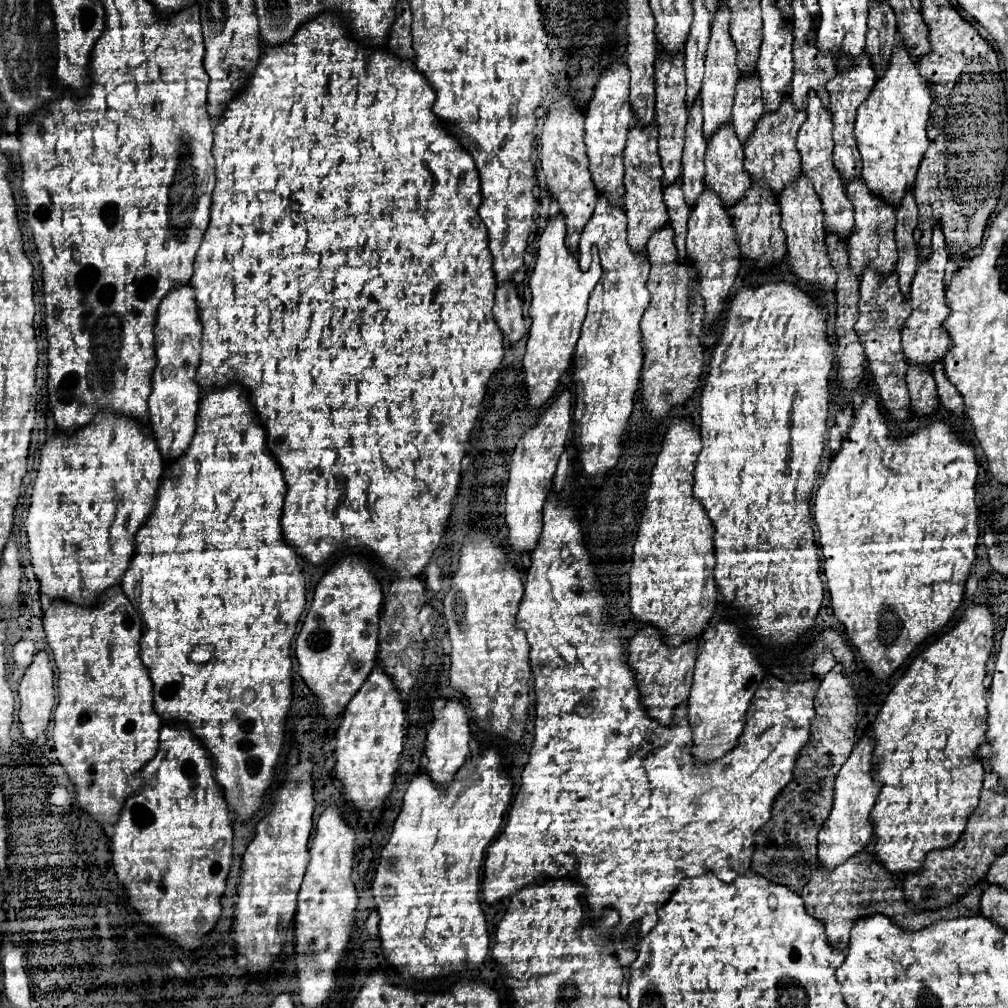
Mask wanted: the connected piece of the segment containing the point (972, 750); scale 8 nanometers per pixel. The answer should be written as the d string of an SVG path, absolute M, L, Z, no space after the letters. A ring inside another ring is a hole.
M985 602L971 604L949 632L939 636L911 660L903 676L887 694L887 700L873 722L873 736L877 742L873 750L873 776L883 784L877 806L871 812L877 836L873 854L891 872L917 872L927 852L953 846L965 830L965 820L977 808L985 774L977 752L987 742L987 688L983 680L991 656L993 632L995 622L991 608Z

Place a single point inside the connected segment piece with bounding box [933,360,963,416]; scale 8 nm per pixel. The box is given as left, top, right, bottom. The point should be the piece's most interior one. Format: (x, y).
(951, 399)

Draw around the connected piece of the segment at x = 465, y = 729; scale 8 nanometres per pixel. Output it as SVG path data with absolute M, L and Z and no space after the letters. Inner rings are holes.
M447 698L445 706L441 708L441 714L437 720L431 722L431 728L427 732L427 742L425 742L425 756L427 756L427 774L437 782L445 784L449 782L455 772L463 766L467 754L469 754L469 742L471 742L471 728L469 728L469 714L467 706L457 700L457 698Z

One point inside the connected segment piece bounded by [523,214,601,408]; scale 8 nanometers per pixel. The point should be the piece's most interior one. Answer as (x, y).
(559, 288)

